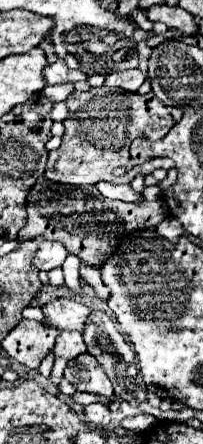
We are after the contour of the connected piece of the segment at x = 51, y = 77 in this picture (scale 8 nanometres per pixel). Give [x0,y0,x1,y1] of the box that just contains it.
[44,58,87,85]

